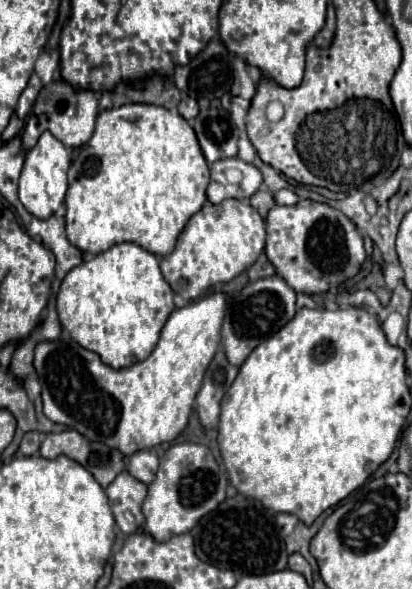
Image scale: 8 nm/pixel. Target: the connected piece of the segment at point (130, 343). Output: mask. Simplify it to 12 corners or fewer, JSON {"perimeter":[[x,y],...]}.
{"perimeter":[[156,256],[72,268],[62,328],[108,366],[150,356],[174,310]]}

